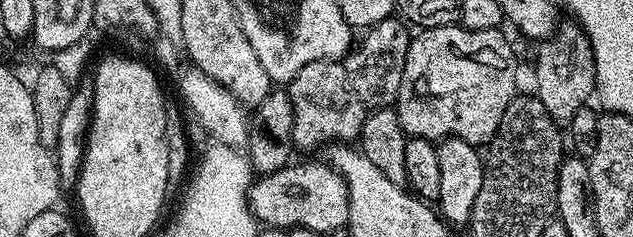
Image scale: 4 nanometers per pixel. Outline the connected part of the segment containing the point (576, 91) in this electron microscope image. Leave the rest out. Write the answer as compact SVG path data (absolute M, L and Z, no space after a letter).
M576 22L559 23L549 40L537 45L538 57L534 60L533 91L544 102L544 110L559 126L569 126L576 118L576 110L587 107L586 100L595 95L594 55L590 49L590 40Z

